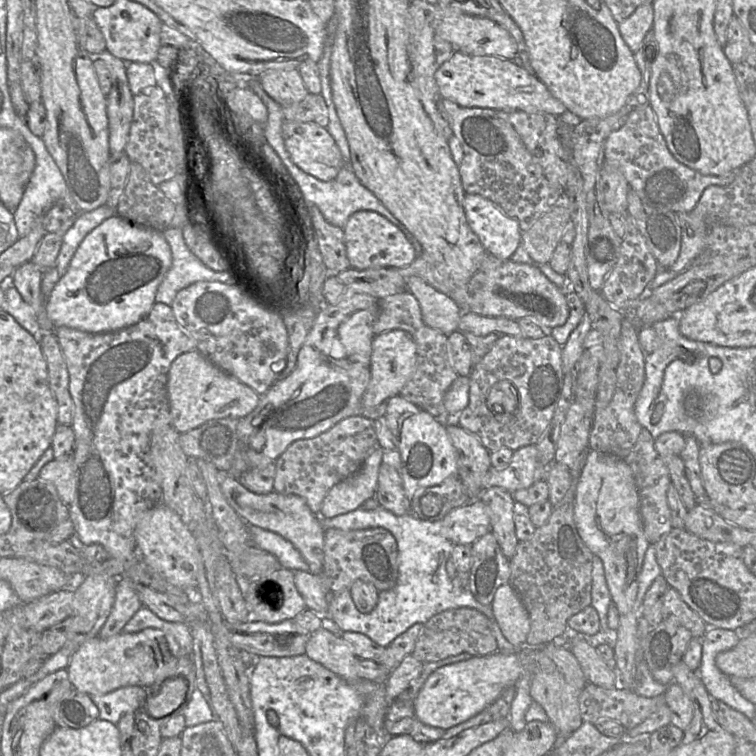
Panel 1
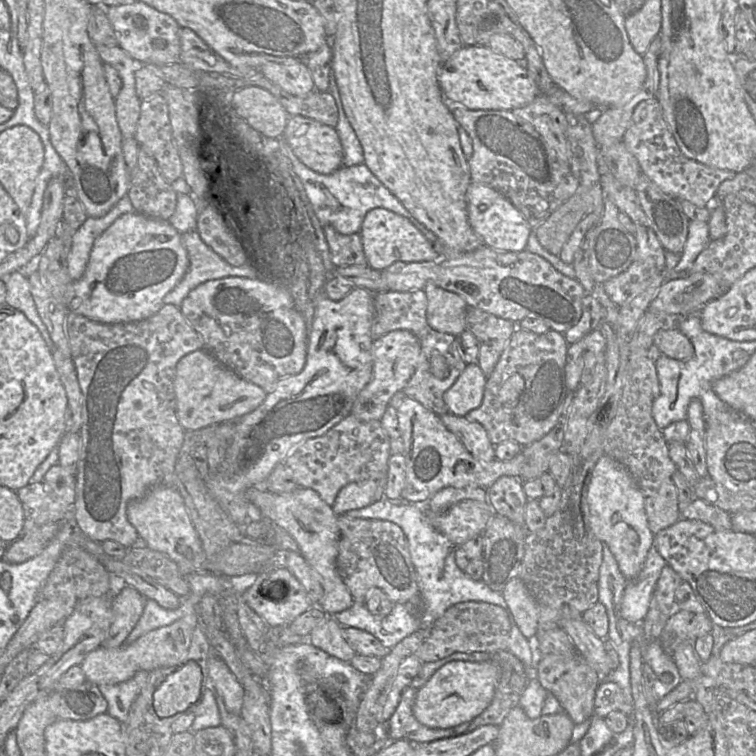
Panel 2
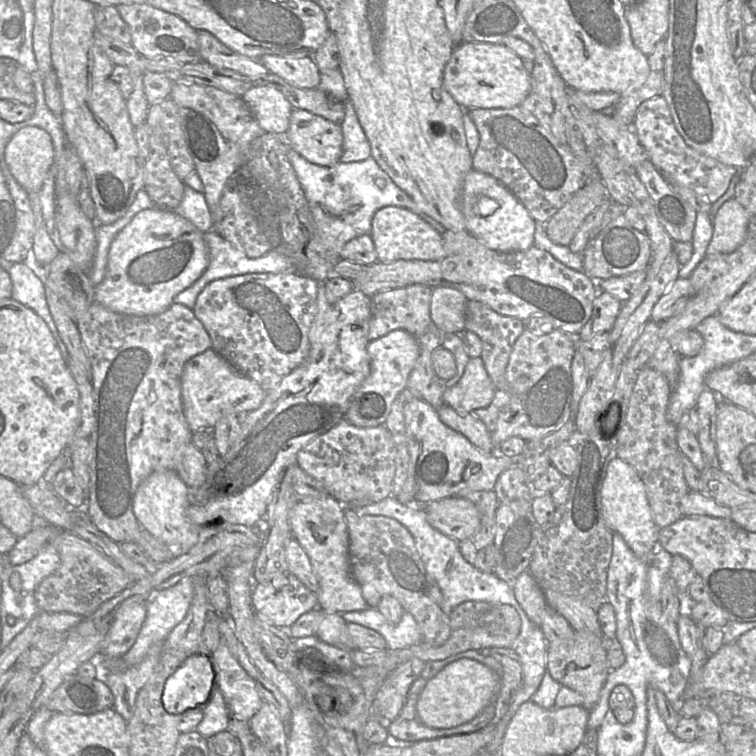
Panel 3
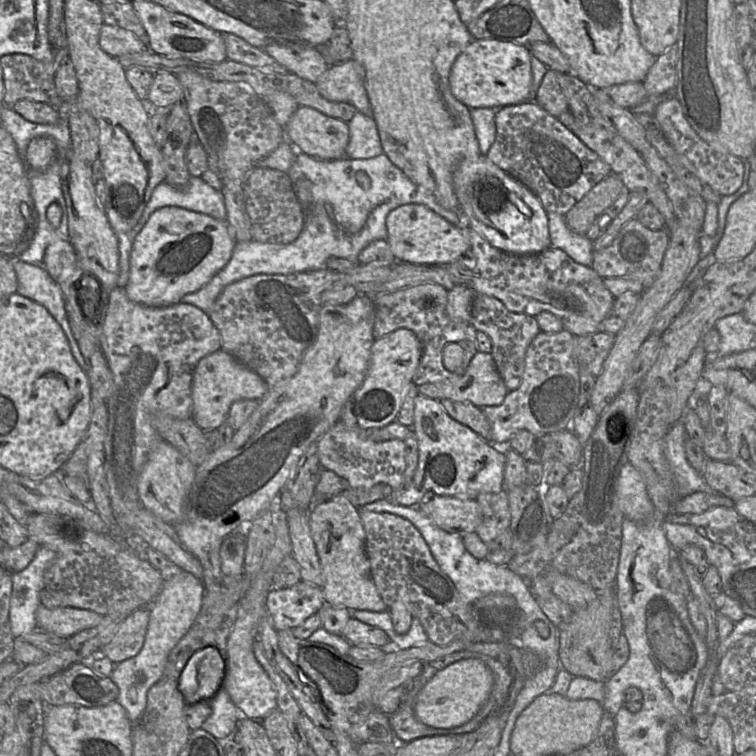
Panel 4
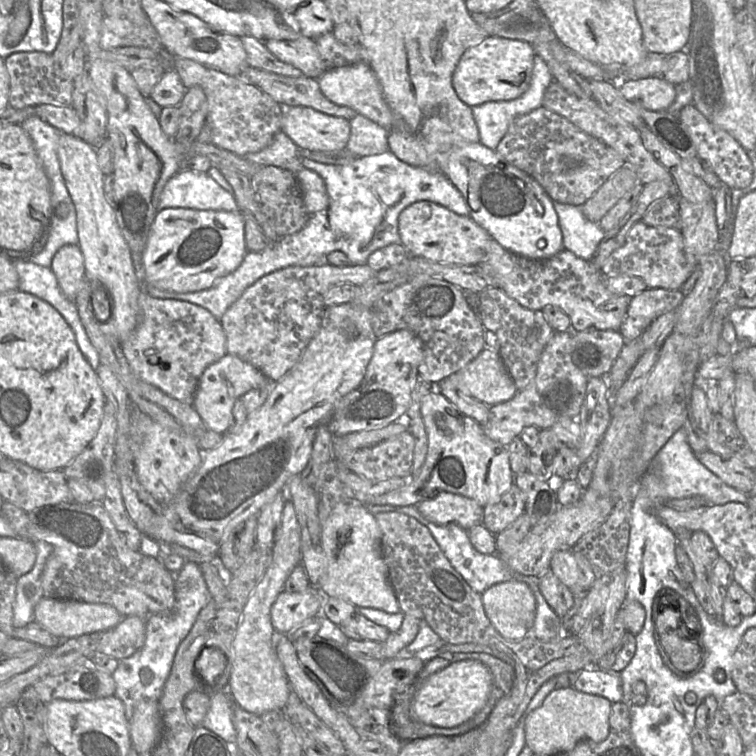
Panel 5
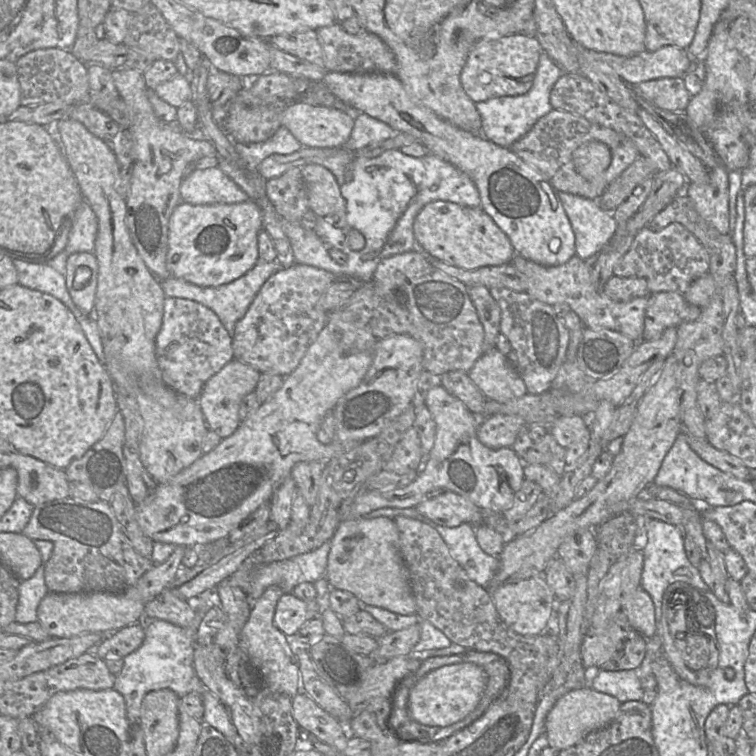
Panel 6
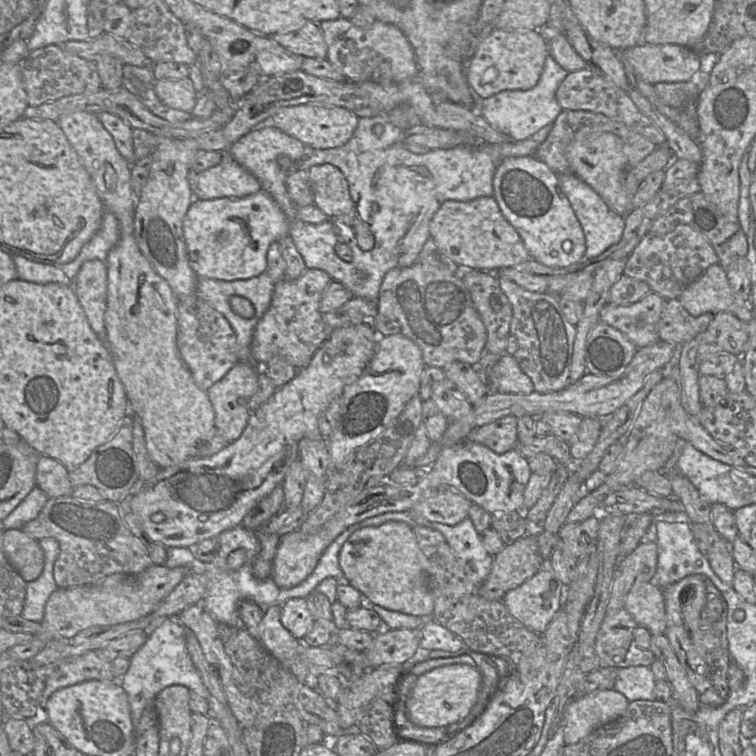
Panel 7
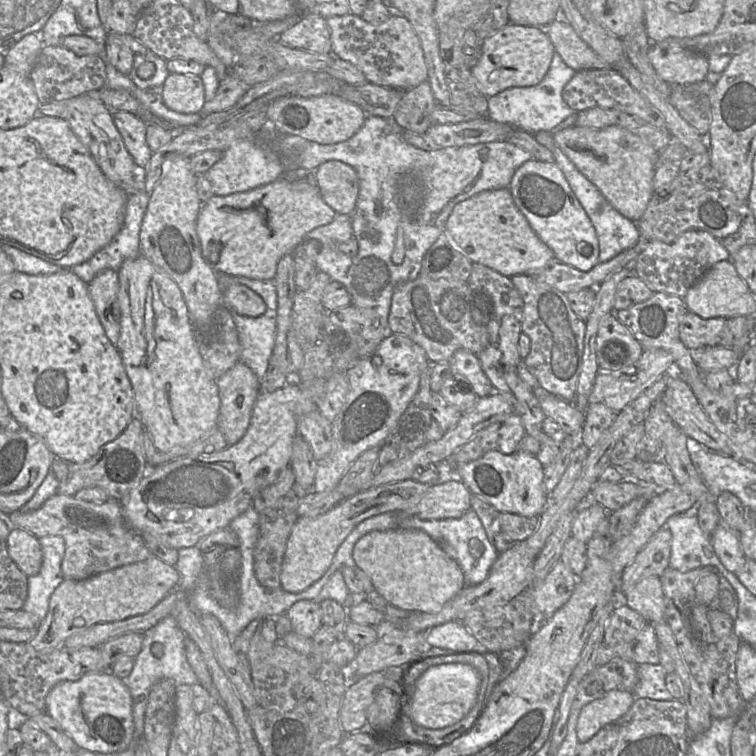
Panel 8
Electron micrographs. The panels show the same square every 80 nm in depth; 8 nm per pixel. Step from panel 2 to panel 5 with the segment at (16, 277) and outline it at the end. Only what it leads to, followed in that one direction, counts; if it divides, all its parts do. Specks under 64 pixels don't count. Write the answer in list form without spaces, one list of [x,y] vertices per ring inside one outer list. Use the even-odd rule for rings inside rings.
[[[28,260],[13,261],[13,264],[19,276],[18,289],[48,302],[61,314],[73,331],[80,351],[90,365],[97,369],[99,354],[87,335],[75,303],[64,295],[51,268]]]

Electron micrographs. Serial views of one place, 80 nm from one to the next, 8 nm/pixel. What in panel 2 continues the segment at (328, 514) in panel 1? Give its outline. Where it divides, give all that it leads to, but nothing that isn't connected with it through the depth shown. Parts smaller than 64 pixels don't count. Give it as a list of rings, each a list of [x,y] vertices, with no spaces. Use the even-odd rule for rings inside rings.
[[[376,480],[352,482],[337,494],[332,509],[337,516],[360,509],[384,498],[384,488]]]

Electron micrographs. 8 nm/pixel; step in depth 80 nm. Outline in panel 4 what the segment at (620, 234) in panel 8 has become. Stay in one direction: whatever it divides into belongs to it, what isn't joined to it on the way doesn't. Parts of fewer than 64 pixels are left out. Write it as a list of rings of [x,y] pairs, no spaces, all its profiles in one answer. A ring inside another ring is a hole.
[[[548,213],[548,217],[550,248],[561,249],[575,262],[590,266],[594,252],[593,241],[586,234],[572,232],[565,222],[564,215]]]

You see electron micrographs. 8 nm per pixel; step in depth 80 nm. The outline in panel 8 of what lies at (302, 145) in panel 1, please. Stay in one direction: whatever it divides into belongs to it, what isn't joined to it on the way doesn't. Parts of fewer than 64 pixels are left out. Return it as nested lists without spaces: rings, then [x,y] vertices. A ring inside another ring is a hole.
[[[336,94],[279,97],[269,103],[267,114],[269,124],[278,132],[297,135],[320,144],[335,144],[348,140],[359,131],[367,117],[360,106]]]

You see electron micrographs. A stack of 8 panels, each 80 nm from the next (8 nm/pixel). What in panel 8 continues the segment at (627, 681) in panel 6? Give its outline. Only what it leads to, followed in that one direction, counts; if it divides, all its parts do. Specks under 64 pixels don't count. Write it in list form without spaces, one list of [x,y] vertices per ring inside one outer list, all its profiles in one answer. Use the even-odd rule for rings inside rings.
[[[640,664],[637,667],[638,683],[632,694],[636,699],[671,700],[672,695],[666,687],[666,672],[662,665]]]

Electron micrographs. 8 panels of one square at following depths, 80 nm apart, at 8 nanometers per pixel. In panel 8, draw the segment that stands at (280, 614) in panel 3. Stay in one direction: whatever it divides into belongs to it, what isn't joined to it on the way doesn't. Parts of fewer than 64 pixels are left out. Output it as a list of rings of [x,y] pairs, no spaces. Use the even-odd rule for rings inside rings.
[[[309,600],[295,602],[285,613],[292,631],[299,636],[311,639],[323,625],[322,611],[318,603]]]

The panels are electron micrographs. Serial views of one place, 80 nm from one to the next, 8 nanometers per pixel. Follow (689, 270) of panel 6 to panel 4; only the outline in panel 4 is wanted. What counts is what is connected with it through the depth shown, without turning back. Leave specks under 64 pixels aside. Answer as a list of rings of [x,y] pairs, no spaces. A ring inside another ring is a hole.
[[[636,219],[628,221],[613,242],[604,249],[593,252],[591,267],[604,278],[625,278],[649,286],[658,276],[663,257],[670,243],[669,231],[650,230]]]

